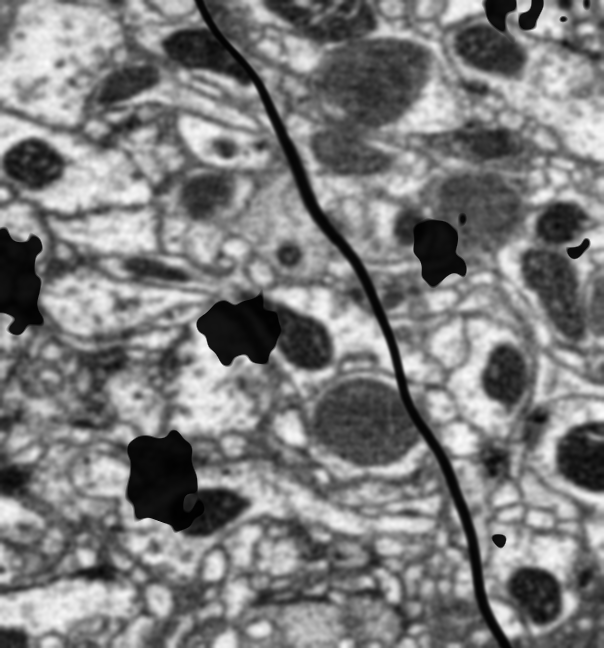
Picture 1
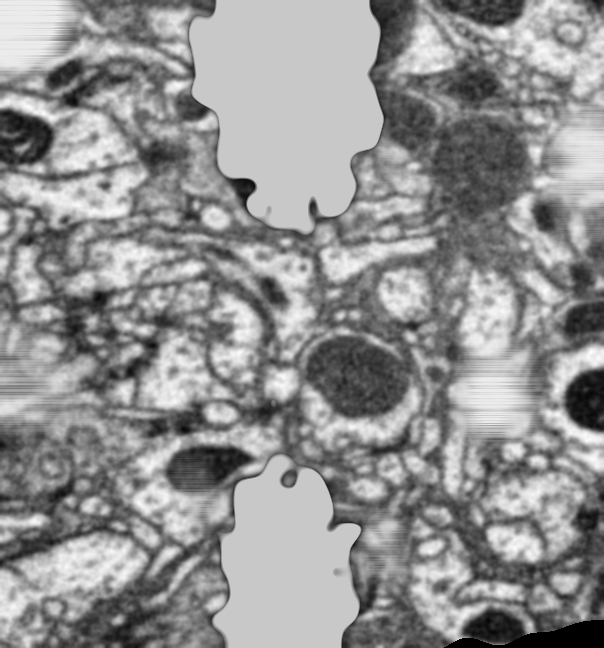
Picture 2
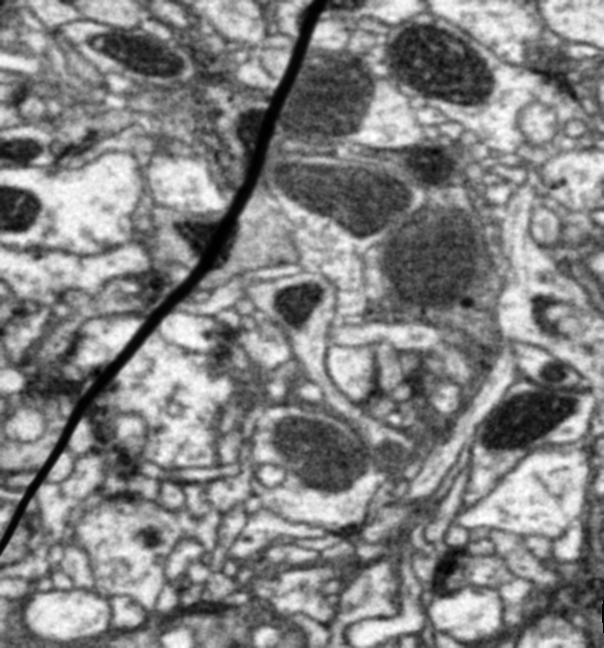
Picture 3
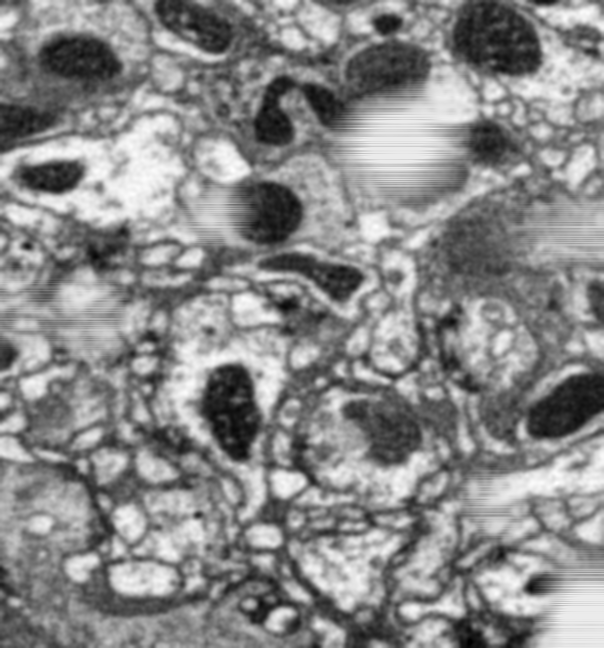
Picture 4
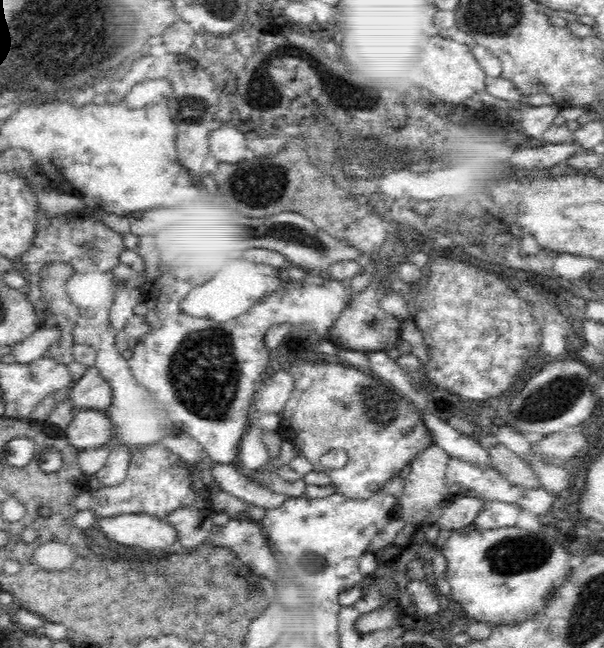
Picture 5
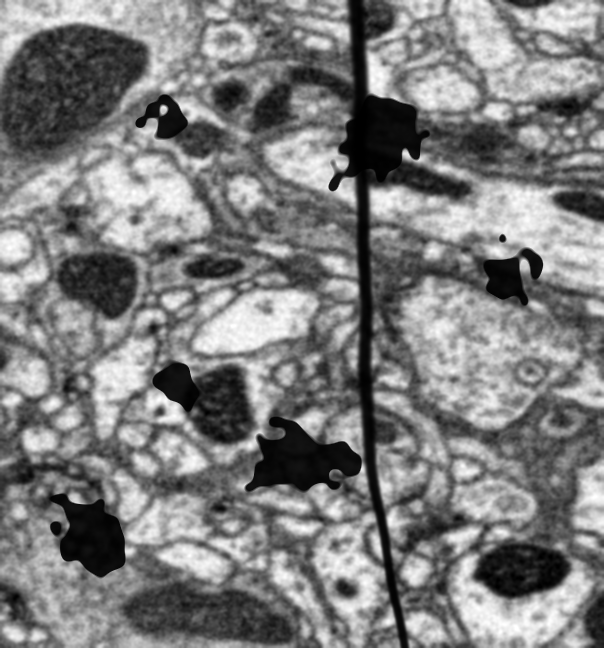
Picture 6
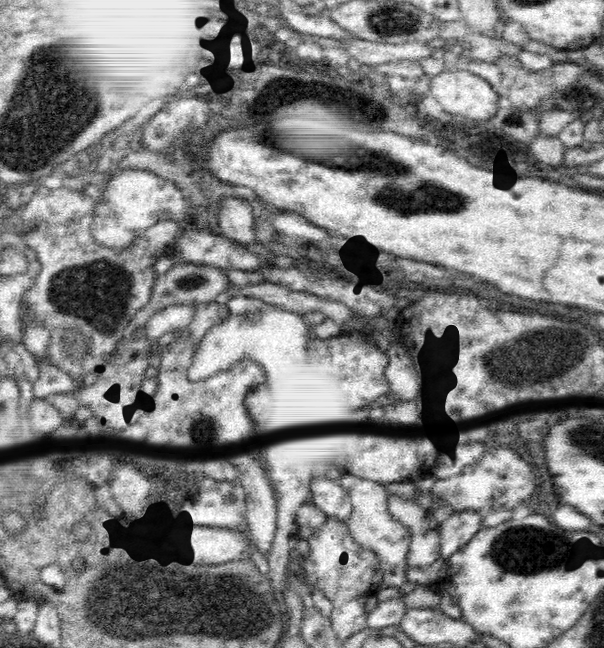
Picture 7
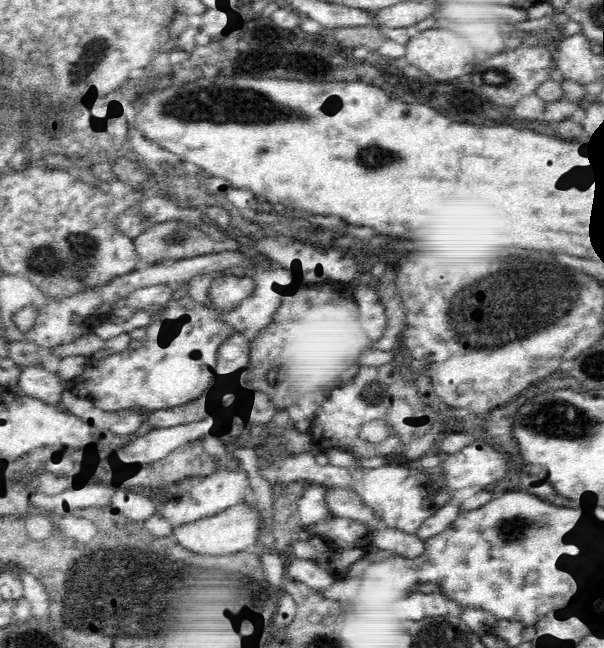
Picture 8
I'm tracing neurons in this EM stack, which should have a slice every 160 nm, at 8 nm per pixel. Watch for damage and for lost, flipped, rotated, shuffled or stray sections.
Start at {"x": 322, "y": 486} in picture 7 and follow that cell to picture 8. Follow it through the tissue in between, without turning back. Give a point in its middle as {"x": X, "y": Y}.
{"x": 342, "y": 501}

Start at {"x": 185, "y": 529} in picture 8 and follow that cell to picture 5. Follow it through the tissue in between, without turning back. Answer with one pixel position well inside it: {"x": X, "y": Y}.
{"x": 145, "y": 531}

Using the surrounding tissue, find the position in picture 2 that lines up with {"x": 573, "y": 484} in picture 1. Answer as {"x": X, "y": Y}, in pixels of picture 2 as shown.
{"x": 577, "y": 421}

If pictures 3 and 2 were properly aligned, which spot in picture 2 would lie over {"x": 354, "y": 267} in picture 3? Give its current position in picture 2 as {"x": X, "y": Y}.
{"x": 398, "y": 193}

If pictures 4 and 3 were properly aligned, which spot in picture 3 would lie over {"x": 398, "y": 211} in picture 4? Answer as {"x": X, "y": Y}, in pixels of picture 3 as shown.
{"x": 338, "y": 232}

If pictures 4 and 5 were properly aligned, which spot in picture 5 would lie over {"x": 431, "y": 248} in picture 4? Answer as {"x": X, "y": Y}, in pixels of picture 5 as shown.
{"x": 423, "y": 225}

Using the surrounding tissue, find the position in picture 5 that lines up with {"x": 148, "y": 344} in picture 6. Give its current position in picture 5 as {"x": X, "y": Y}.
{"x": 130, "y": 307}

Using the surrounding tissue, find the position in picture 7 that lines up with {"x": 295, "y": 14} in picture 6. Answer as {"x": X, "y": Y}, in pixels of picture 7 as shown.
{"x": 282, "y": 22}

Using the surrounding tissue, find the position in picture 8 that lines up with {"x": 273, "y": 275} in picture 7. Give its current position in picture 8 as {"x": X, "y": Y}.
{"x": 250, "y": 245}

